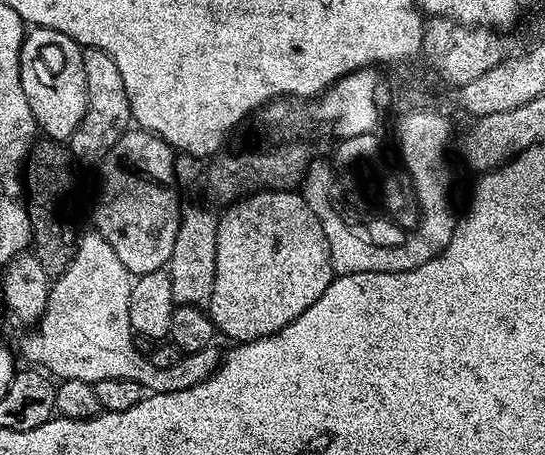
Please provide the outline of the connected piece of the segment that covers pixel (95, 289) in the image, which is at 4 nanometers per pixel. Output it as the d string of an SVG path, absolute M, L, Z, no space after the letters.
M98 232L90 233L78 239L73 251L75 263L67 271L64 269L59 279L54 279L47 311L37 322L39 334L31 334L23 342L23 354L31 361L28 363L38 364L59 380L72 378L94 384L110 378L128 378L140 382L144 391L152 394L193 388L220 369L221 352L215 344L186 355L180 365L170 370L157 368L139 355L138 348L131 343L133 331L129 320L133 276L117 260L117 252L109 248L106 240Z

